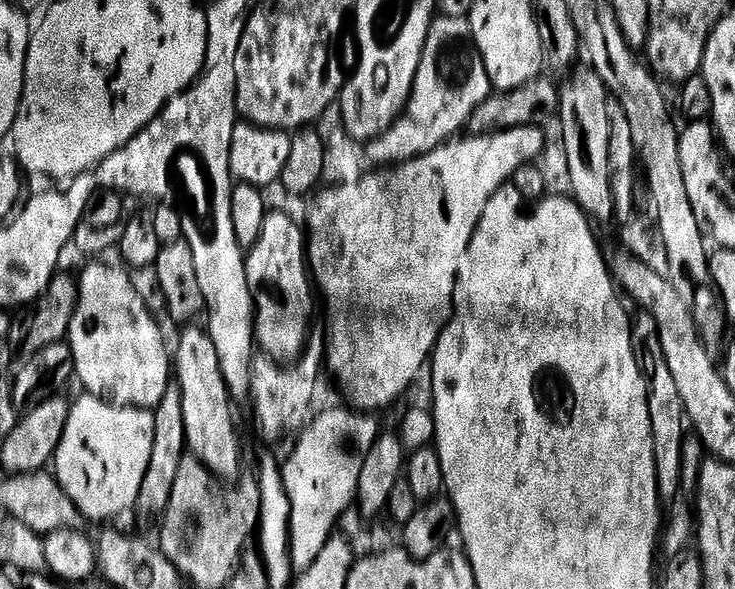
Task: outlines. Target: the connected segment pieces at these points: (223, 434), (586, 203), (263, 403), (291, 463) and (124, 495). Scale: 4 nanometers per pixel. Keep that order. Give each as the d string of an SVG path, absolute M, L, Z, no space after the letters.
M188 326L180 336L176 348L174 344L174 380L181 388L182 415L185 419L185 438L187 451L207 466L213 476L224 482L232 482L241 475L240 472L240 436L236 433L236 420L232 417L234 401L228 392L226 378L218 362L214 343L203 327Z
M591 66L579 68L577 67L567 77L568 85L564 84L560 88L558 111L558 119L560 118L558 131L564 140L570 179L573 182L571 195L593 221L611 221L616 211L610 170L610 146L614 142L612 112L608 109L610 93L595 68Z
M313 350L305 351L295 366L285 366L267 358L252 362L250 405L256 411L256 420L268 436L284 436L292 424L303 425L309 419L314 382L322 372L322 356Z
M344 406L315 415L303 429L305 432L289 454L288 461L283 461L286 494L290 498L293 569L303 569L322 554L322 548L337 531L336 523L348 507L353 507L363 462L382 432L372 420L375 419L371 415Z
M80 394L76 404L71 405L66 430L54 457L54 475L66 490L81 516L92 520L112 520L127 508L136 508L139 490L142 489L150 456L153 453L155 436L155 414L147 408L129 408L101 400L99 396Z

